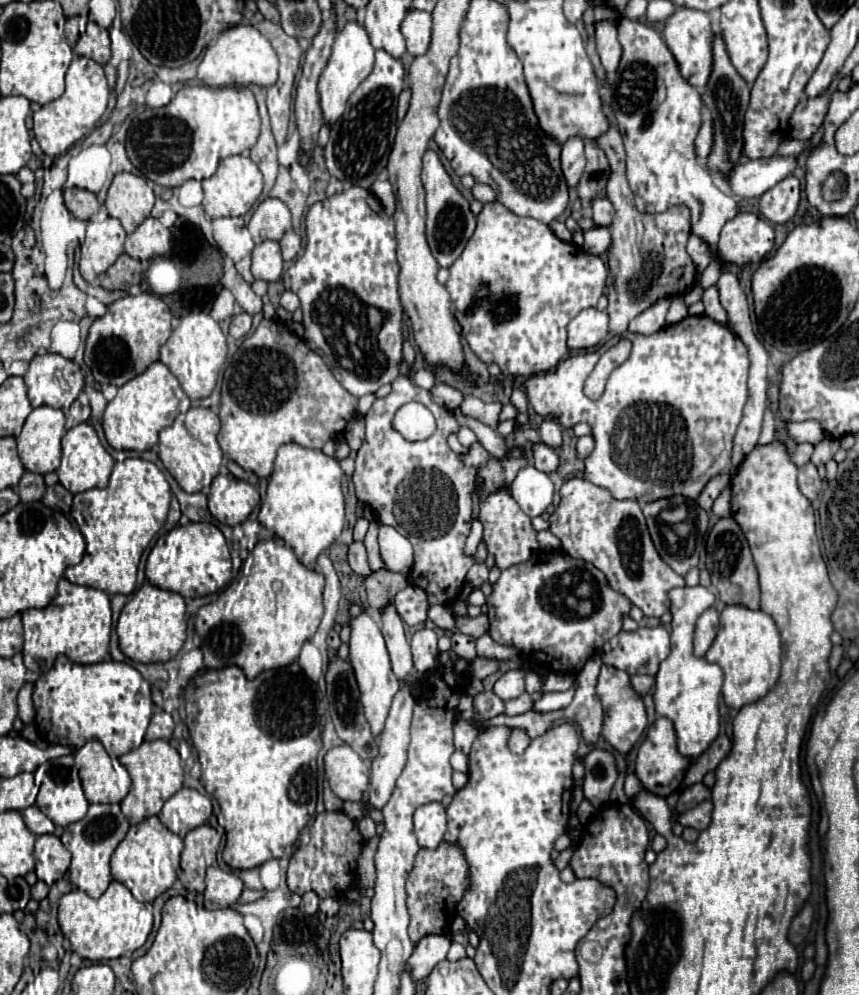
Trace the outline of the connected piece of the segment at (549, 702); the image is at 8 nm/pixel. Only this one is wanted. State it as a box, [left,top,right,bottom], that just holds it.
[534,681,576,713]

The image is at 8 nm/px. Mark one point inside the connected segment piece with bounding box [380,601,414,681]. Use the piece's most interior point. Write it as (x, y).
(392, 629)

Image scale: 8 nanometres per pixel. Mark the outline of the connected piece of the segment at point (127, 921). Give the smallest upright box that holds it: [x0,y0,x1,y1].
[58,881,152,961]

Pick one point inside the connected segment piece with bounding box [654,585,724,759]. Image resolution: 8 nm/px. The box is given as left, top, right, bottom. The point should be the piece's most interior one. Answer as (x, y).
(687, 688)

